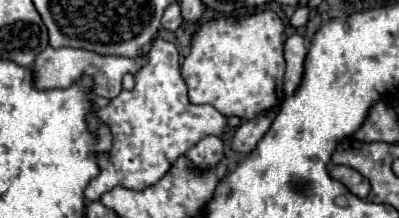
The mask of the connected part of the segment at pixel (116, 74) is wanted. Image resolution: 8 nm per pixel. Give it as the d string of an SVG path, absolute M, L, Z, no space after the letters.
M45 47L39 55L37 61L33 65L35 69L35 85L39 89L63 89L73 85L75 81L79 81L79 77L83 73L91 75L95 81L93 93L99 97L107 97L107 99L115 99L121 93L121 79L125 73L135 75L143 65L147 65L147 55L139 53L137 57L121 57L121 55L99 55L87 49L73 49L73 47L63 47L63 49L53 49L53 47Z

